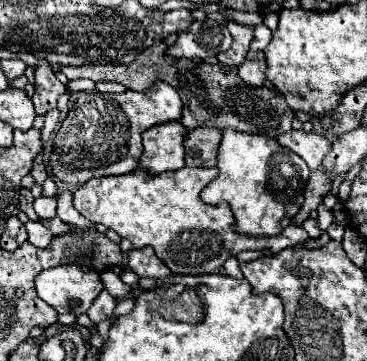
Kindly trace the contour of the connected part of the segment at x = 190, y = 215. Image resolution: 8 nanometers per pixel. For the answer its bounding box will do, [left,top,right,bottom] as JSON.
[73,166,309,276]

